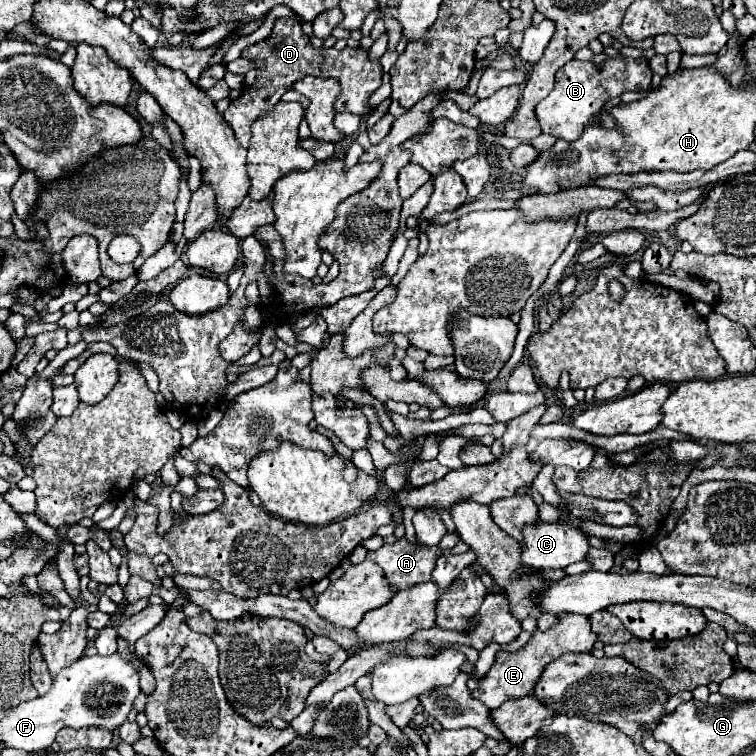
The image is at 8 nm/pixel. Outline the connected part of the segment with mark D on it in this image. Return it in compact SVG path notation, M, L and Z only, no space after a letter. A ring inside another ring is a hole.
M279 18L273 26L273 34L267 40L243 50L243 56L253 60L257 68L245 74L245 86L241 90L241 96L237 100L231 100L227 112L223 114L223 118L229 122L243 148L249 148L251 124L267 110L271 110L281 100L281 96L287 90L291 90L295 80L301 80L305 76L341 80L341 94L339 100L335 102L337 112L351 112L361 116L373 112L373 108L369 106L369 96L381 86L383 66L379 60L369 60L369 50L365 48L347 46L345 50L335 50L335 48L317 50L309 44L309 36L303 32L301 24L295 18ZM249 100L251 100L251 110L249 110Z

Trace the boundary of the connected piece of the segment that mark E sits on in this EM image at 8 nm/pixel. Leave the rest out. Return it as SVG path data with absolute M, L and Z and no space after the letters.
M565 614L557 616L557 624L545 632L535 630L531 634L531 640L515 654L509 654L505 650L497 652L497 660L493 668L487 672L485 680L479 682L479 688L473 692L473 698L481 700L487 708L497 708L505 700L523 698L533 692L535 682L539 680L543 668L553 662L555 658L563 656L565 652L591 652L593 644L597 642L597 634L591 630L591 622L587 616L581 614Z

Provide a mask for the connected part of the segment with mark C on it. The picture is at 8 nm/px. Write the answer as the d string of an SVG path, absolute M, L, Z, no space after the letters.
M537 522L525 526L521 542L521 564L537 570L565 568L585 558L589 542L579 528Z

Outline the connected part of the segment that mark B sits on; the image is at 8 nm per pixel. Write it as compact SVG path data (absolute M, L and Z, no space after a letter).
M607 58L601 68L595 68L591 62L571 60L555 76L555 86L547 98L543 98L535 112L541 122L543 134L551 134L563 140L577 140L581 130L591 124L603 110L609 98L621 96L623 92L643 92L651 88L651 76L647 58Z

